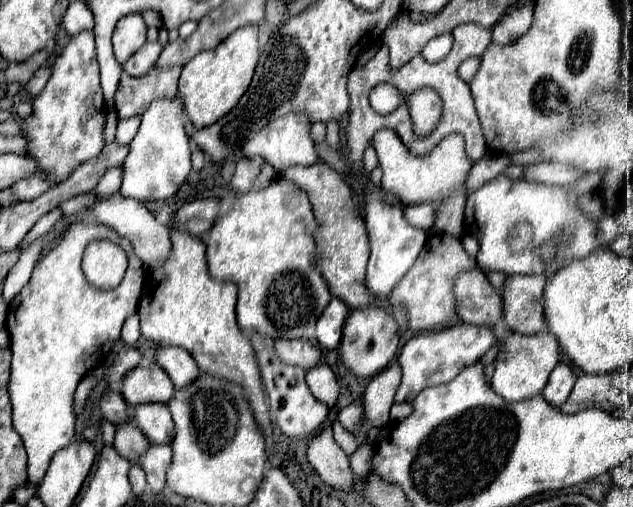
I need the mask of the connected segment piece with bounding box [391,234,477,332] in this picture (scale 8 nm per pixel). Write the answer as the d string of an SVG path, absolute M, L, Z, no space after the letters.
M437 234L427 240L423 246L419 258L409 268L409 272L399 280L399 284L391 292L391 302L403 304L409 312L409 328L411 330L435 330L447 326L455 316L455 304L453 304L453 278L459 272L473 270L477 266L477 260L471 258L459 238L453 238L449 234Z

